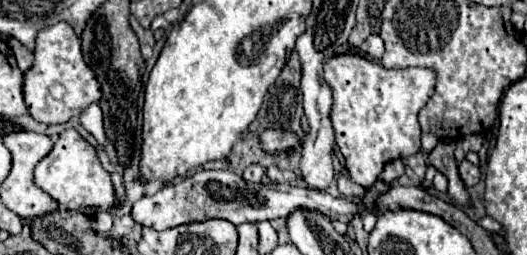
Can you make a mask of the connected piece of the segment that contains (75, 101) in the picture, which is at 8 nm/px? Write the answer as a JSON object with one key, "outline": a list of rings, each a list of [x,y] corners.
{"outline":[[[57,22],[39,30],[35,38],[33,64],[23,74],[23,100],[33,120],[47,124],[65,124],[71,118],[77,118],[89,104],[99,102],[99,98],[99,80],[87,66],[81,52],[81,40],[73,28],[67,22]]]}

